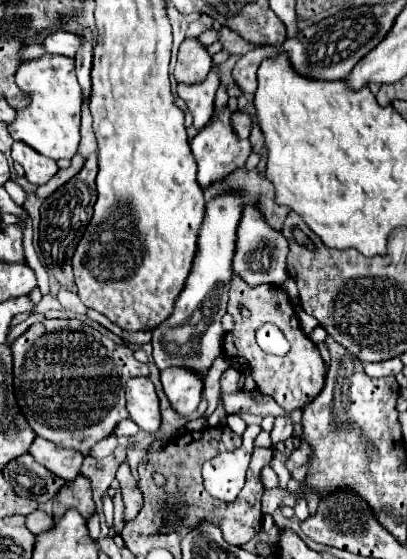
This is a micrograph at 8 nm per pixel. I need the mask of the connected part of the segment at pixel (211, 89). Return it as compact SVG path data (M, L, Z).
M212 66L208 78L200 84L194 86L186 86L186 84L178 84L178 96L186 102L190 114L194 116L194 128L202 130L212 114L214 114L214 96L218 90L218 68Z

